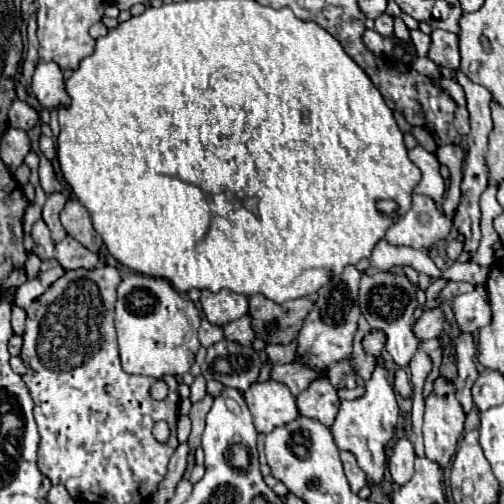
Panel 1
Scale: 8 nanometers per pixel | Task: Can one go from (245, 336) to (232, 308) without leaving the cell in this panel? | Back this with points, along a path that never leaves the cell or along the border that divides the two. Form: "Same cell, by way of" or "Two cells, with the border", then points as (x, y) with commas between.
Two cells, with the border (223, 327), (226, 326), (228, 323), (236, 321), (236, 319), (241, 319), (244, 315), (248, 314)

